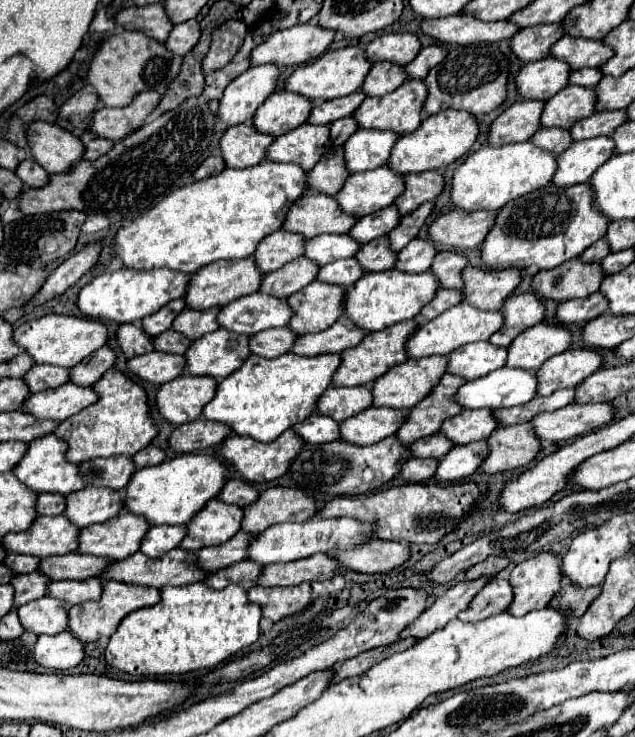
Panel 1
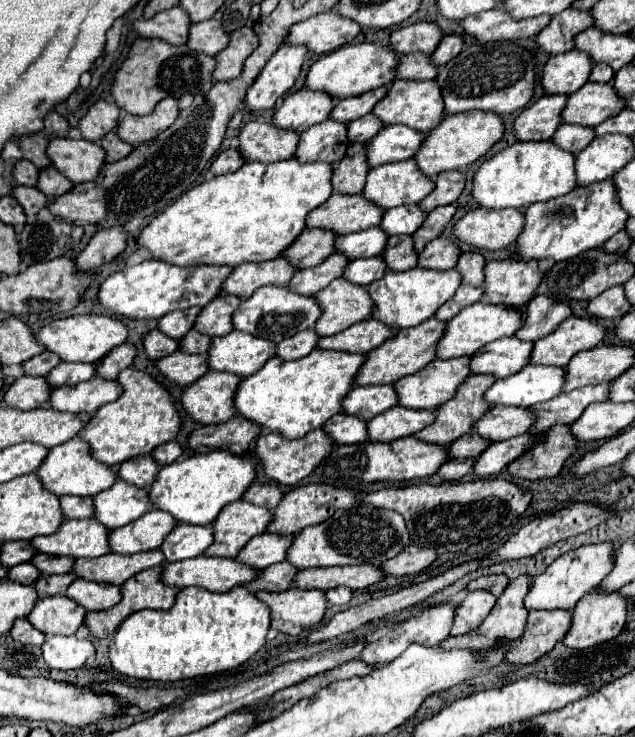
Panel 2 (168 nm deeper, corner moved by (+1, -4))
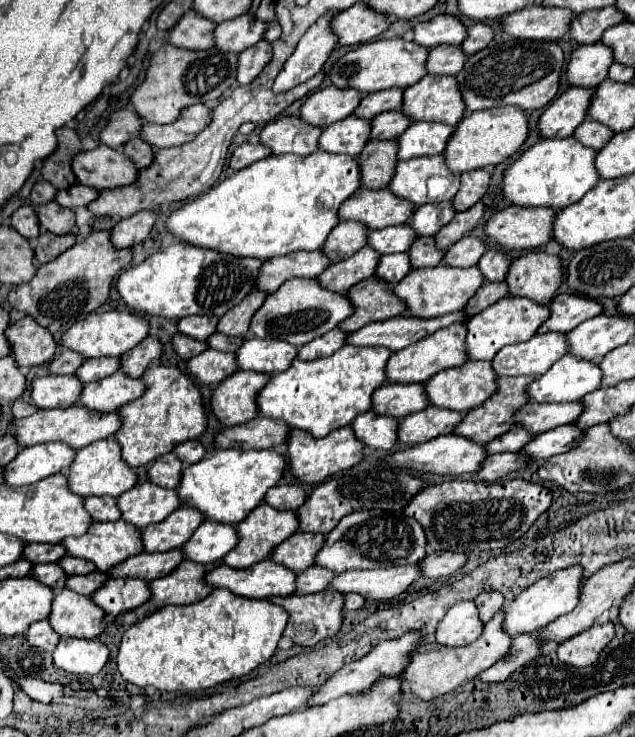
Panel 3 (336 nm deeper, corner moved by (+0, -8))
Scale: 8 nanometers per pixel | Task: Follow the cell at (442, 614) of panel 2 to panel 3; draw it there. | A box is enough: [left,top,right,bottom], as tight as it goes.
[305,632,421,708]

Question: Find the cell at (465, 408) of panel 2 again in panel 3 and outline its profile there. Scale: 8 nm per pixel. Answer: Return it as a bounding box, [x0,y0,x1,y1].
[455,376,537,444]

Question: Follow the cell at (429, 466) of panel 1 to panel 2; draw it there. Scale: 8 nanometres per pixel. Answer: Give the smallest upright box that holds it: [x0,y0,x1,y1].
[436,458,472,480]

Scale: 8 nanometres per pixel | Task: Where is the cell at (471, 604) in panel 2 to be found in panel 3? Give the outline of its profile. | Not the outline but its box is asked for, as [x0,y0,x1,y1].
[437,600,483,648]

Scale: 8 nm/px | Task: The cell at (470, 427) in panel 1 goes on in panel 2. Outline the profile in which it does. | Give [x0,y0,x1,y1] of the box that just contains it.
[472,406,532,442]

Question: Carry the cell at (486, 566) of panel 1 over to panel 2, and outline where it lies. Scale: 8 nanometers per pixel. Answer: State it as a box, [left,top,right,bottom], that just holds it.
[468,574,508,596]

